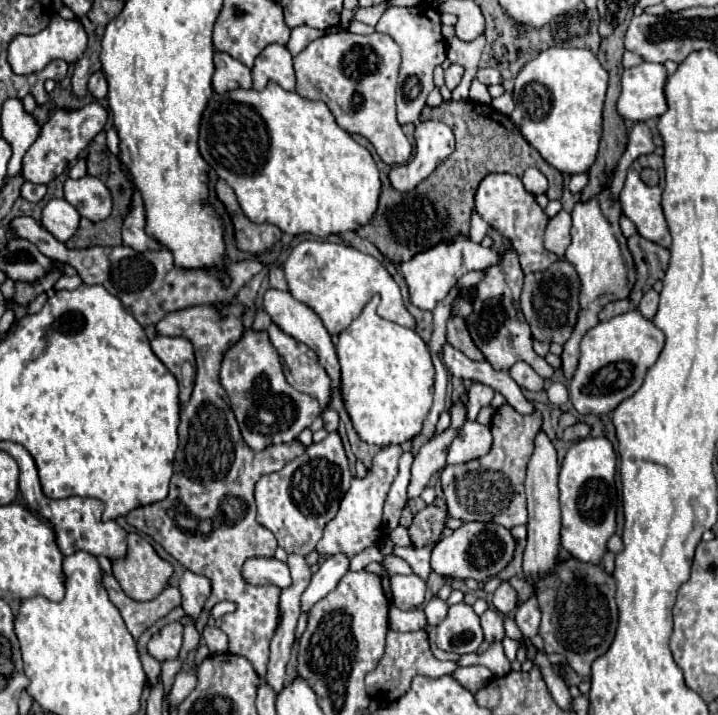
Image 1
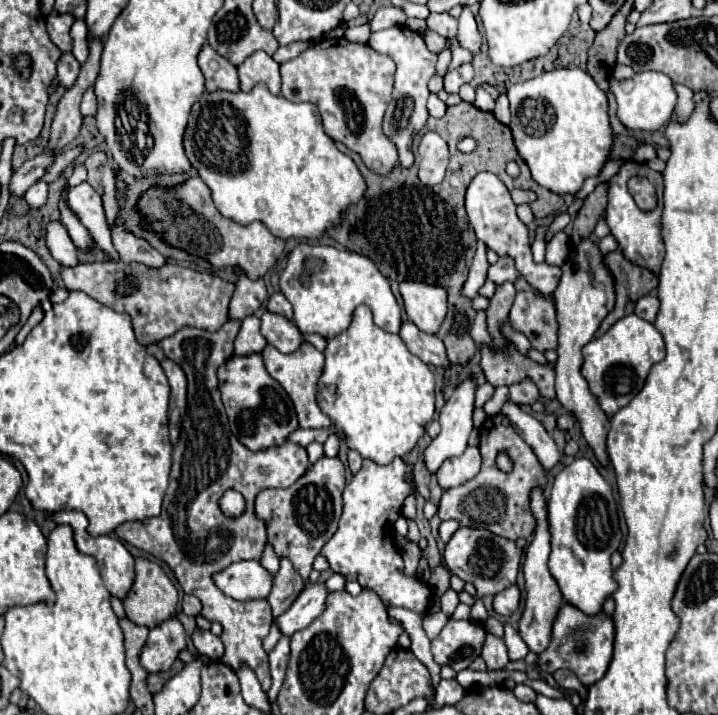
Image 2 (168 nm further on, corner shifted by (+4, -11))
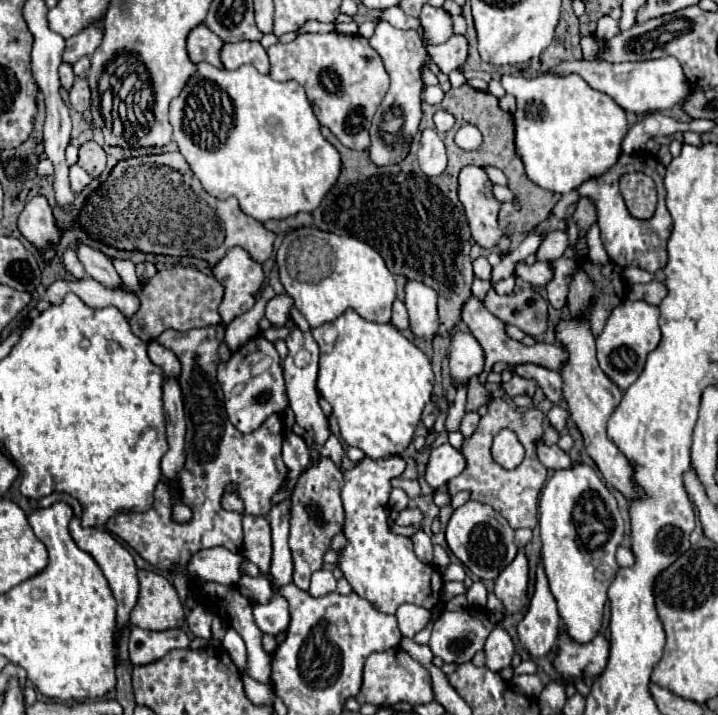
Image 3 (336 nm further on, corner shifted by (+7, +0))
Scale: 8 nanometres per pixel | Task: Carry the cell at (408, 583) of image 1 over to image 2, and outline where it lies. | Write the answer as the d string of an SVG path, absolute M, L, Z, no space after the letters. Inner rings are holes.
M395 458L385 466L379 466L373 460L363 460L361 470L345 486L339 528L323 546L321 556L327 558L333 572L343 576L357 574L359 584L375 590L383 604L401 606L421 614L427 610L431 588L423 586L417 578L407 578L403 574L403 558L401 552L395 552L393 544L393 524L401 516L405 496L411 492L411 486L405 482L405 472L409 470L413 470L413 464L405 464L401 458Z

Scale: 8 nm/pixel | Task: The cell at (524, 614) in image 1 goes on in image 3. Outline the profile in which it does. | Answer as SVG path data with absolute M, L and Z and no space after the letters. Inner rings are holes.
M540 565L536 571L534 597L530 599L530 607L524 619L518 623L520 645L532 657L546 657L558 639L558 629L560 615L556 609L556 599L548 589L548 579Z

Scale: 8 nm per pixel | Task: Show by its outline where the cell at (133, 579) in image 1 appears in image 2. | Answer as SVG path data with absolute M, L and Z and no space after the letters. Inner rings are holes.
M137 556L135 558L135 580L133 580L131 590L123 598L123 606L125 606L127 618L131 622L135 622L135 624L151 628L151 626L159 624L161 620L167 620L167 618L173 616L177 600L179 600L177 588L173 586L173 582L165 574L165 570L157 562L151 562L151 560L143 558L143 556Z

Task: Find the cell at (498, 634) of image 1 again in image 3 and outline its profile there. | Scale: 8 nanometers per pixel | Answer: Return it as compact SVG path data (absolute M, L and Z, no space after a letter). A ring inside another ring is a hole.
M498 625L490 633L484 653L486 653L486 667L496 673L510 665L512 655L514 655L514 643L512 643L512 637L504 631L504 627Z

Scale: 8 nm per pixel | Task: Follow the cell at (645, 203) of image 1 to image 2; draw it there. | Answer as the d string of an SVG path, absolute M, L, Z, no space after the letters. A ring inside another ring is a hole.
M633 160L625 162L619 172L609 180L609 206L607 206L607 212L605 212L605 218L607 218L607 224L611 228L611 234L617 238L619 242L619 250L625 254L625 258L629 258L633 264L639 264L639 266L645 266L649 270L653 270L655 274L659 274L659 268L661 268L661 262L663 262L663 256L665 256L665 246L663 246L663 240L661 240L661 232L659 232L659 218L661 218L661 202L655 210L651 212L643 212L633 196L629 194L627 190L627 182L631 176L635 174L641 174L641 176L649 176L653 174L653 170L647 166L647 164L637 164Z

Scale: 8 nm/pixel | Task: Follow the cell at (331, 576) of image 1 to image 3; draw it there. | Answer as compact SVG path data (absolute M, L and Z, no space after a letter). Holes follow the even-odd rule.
M274 595L274 599L268 605L256 603L252 607L254 623L264 635L278 635L288 627L288 601L280 595Z

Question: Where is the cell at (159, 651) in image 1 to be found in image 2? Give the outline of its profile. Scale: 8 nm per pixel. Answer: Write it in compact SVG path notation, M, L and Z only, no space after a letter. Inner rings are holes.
M169 618L161 624L157 624L155 628L151 628L149 632L149 638L147 638L147 644L141 652L141 666L147 670L147 672L167 672L173 662L177 660L177 654L179 650L185 648L185 632L183 632L183 626L179 620L175 618Z

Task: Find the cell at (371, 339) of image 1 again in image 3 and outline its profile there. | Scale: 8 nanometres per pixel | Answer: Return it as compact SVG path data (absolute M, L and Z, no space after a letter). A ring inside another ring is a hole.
M348 309L344 315L312 329L312 335L320 347L320 371L318 371L318 391L332 405L332 415L338 421L340 435L350 447L358 447L366 457L378 461L388 455L400 455L414 437L420 423L422 411L432 397L434 373L428 357L410 343L394 325L364 321L356 311Z

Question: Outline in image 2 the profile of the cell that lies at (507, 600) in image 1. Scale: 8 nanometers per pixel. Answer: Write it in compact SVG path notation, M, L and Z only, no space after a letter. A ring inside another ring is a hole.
M511 586L511 588L505 588L503 592L499 592L493 600L493 610L499 614L499 616L511 616L517 608L519 608L519 600L521 600L521 592L517 586Z

